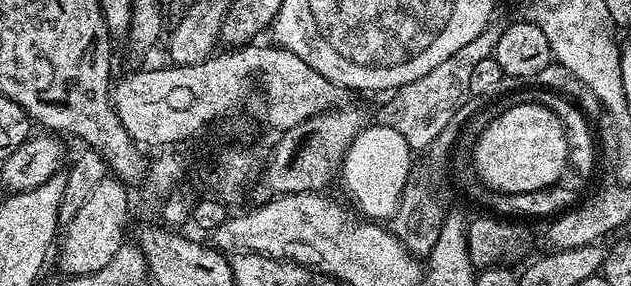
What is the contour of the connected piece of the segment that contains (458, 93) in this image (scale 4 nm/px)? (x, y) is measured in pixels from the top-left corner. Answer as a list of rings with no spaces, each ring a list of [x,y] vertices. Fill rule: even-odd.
[[[495,27],[483,29],[481,35],[473,39],[473,43],[461,47],[461,51],[456,51],[454,55],[449,55],[445,63],[437,63],[437,67],[433,67],[429,75],[421,75],[421,79],[394,90],[392,97],[395,98],[383,109],[382,124],[397,130],[407,140],[412,151],[426,151],[432,143],[444,136],[442,133],[450,127],[451,120],[459,113],[459,108],[469,101],[469,78],[473,67],[481,59],[494,54],[499,34],[500,30]]]

